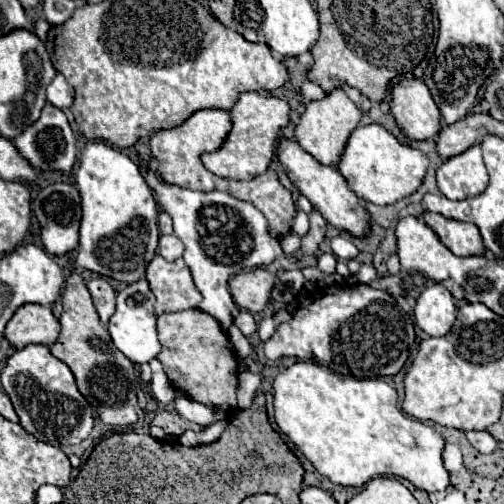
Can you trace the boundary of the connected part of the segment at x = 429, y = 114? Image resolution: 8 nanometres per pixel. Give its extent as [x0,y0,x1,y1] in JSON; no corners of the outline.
[392,78,442,140]

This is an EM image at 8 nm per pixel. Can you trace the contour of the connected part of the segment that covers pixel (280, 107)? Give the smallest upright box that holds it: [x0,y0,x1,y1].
[202,92,290,180]

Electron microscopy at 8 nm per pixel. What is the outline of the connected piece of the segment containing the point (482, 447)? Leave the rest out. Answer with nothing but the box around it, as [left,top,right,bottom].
[466,432,498,454]

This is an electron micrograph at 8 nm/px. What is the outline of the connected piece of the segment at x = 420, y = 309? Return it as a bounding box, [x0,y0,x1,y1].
[414,284,456,336]

